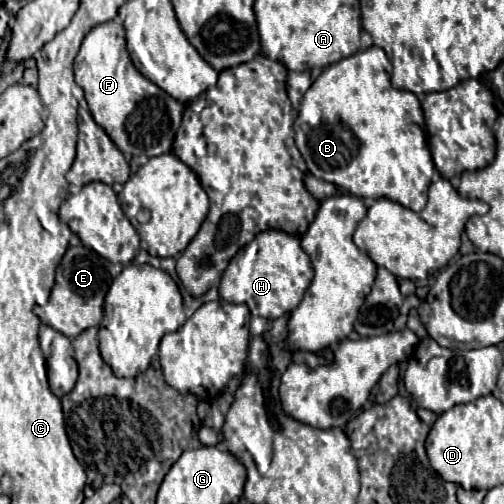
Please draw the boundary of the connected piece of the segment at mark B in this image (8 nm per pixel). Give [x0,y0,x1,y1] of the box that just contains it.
[294,46,434,212]

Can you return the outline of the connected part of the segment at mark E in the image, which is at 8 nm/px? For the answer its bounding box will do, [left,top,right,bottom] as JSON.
[34,246,124,338]

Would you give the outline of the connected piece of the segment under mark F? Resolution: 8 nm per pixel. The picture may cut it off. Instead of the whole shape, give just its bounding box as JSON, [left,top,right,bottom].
[74,20,184,158]

